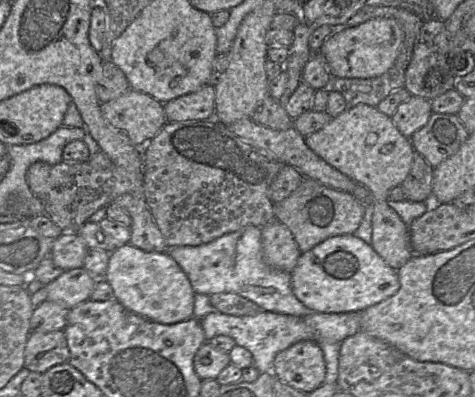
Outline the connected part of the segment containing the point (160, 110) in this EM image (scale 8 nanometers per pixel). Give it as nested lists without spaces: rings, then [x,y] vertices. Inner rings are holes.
[[[131,88],[120,97],[101,103],[101,110],[112,126],[139,147],[144,147],[167,122],[164,104]]]

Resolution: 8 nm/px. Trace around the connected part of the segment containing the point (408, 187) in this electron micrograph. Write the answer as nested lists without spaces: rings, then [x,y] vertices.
[[[414,150],[410,172],[401,184],[405,201],[426,202],[432,195],[434,168]]]

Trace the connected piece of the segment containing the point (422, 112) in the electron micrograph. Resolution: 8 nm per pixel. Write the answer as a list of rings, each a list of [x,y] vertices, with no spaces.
[[[410,96],[397,106],[391,119],[399,132],[410,139],[414,132],[426,125],[431,114],[430,101]]]

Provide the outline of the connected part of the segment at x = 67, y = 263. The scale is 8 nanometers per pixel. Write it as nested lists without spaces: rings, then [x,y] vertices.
[[[62,232],[53,240],[49,257],[64,271],[83,266],[88,247],[77,232]]]

